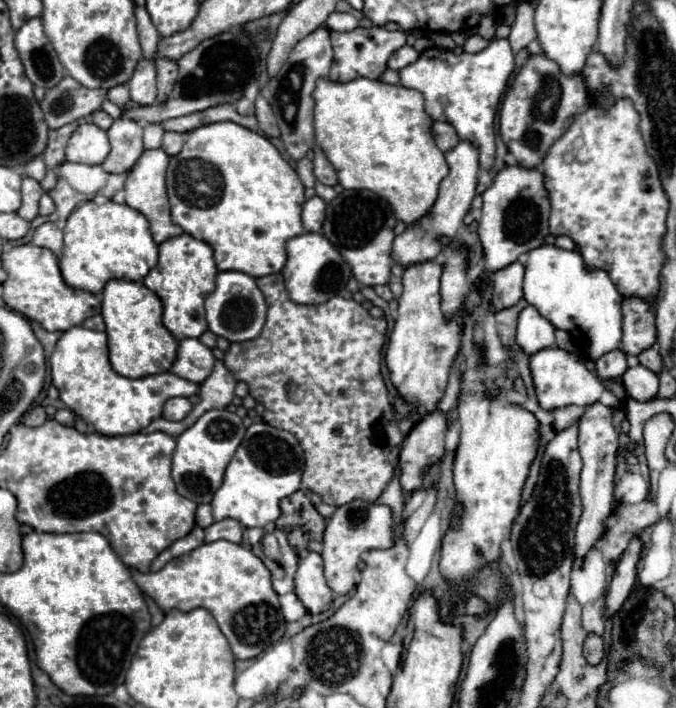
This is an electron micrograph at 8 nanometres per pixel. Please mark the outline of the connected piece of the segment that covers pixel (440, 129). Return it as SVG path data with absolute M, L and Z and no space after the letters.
M433 123L433 135L435 135L435 143L437 147L447 153L449 149L453 149L457 143L459 143L459 135L455 133L453 125L449 123Z

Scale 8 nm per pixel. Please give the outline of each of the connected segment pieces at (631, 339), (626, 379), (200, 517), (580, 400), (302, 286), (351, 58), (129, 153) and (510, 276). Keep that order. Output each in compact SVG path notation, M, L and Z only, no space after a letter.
M625 297L621 349L627 355L639 355L645 347L651 347L655 341L657 341L657 325L653 305L641 297Z
M643 365L629 367L623 375L623 385L627 395L639 403L653 401L659 393L659 377Z
M199 505L199 507L197 507L195 523L196 525L199 525L199 527L203 527L203 529L215 523L215 521L213 521L211 507L209 507L209 505Z
M545 347L531 357L529 365L531 365L537 399L543 409L557 409L557 407L565 407L565 405L587 407L587 405L599 401L601 393L605 391L605 387L601 385L597 375L587 369L583 355L579 351L567 351L561 347Z
M303 233L299 237L293 237L287 241L285 251L287 251L287 263L281 275L285 279L285 287L293 303L323 305L331 297L339 295L351 277L351 271L347 263L341 259L339 251L321 233Z
M357 27L353 31L331 31L331 43L333 43L333 51L335 51L335 59L331 65L331 73L329 73L329 81L333 83L347 83L353 81L357 77L367 77L367 79L379 79L383 75L383 71L387 69L387 59L391 57L391 53L395 53L397 49L401 49L405 45L407 33L405 31L387 31L383 27Z
M117 119L107 129L111 153L101 163L107 173L127 173L139 159L143 147L143 127L131 119Z
M519 261L495 271L491 275L493 283L493 307L505 309L515 305L523 297L523 265Z

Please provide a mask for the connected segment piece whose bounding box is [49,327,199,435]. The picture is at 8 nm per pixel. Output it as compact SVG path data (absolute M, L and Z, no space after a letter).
M85 327L67 329L49 359L51 379L59 389L61 401L101 435L131 435L145 429L161 415L163 403L171 397L191 397L199 391L197 383L189 383L171 371L149 375L143 379L127 379L113 371L109 363L107 335Z

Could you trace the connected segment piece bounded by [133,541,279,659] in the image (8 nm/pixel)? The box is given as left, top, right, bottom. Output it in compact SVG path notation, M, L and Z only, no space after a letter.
M229 541L203 543L191 553L171 559L163 569L155 573L133 571L133 579L139 589L147 597L151 597L163 613L171 609L209 609L237 659L253 659L273 643L269 631L269 617L271 611L279 611L279 599L271 587L269 569L261 563L259 557L251 553L251 549Z

